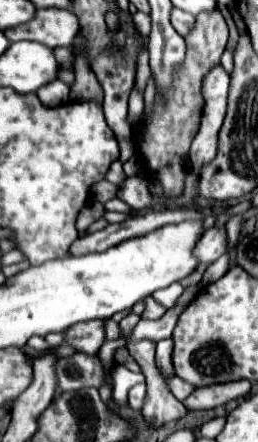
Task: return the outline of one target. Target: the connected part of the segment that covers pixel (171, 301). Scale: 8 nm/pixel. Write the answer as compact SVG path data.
M176 282L176 284L170 284L164 290L158 290L156 294L152 294L152 298L164 308L172 308L172 306L176 306L178 298L182 296L182 292L184 292L184 286L180 282Z

